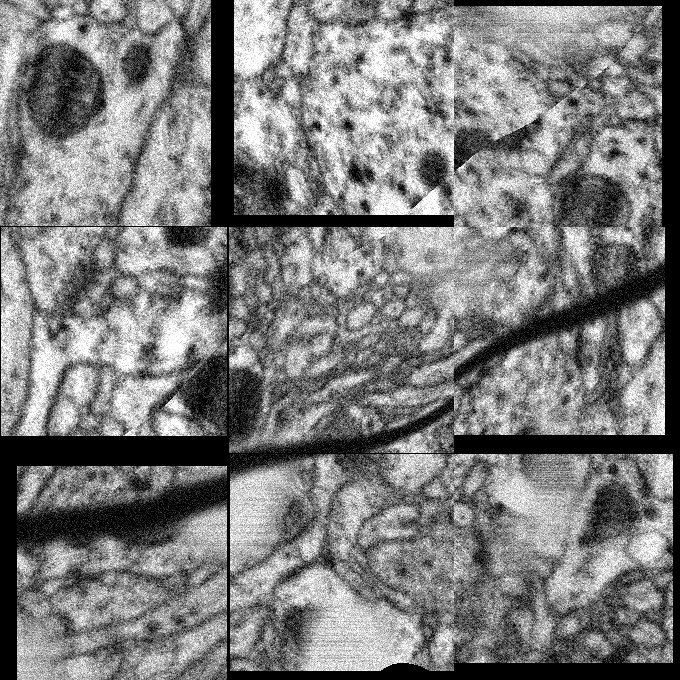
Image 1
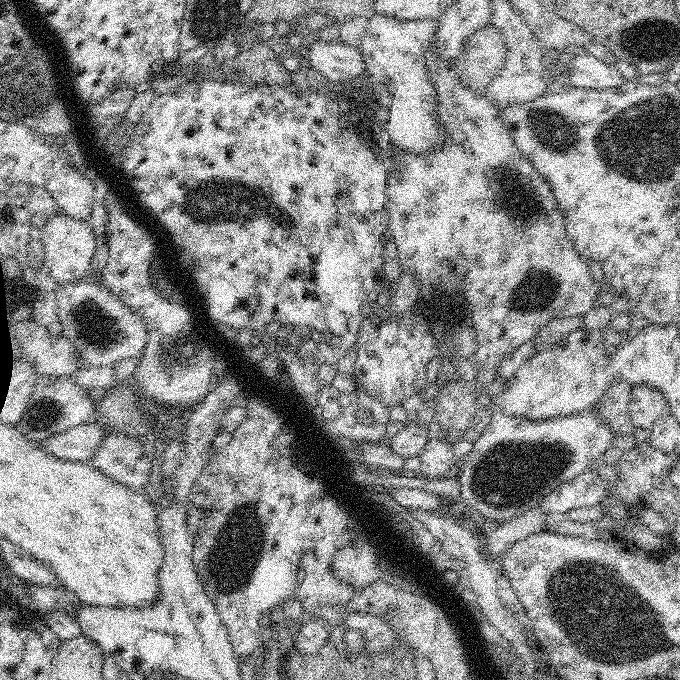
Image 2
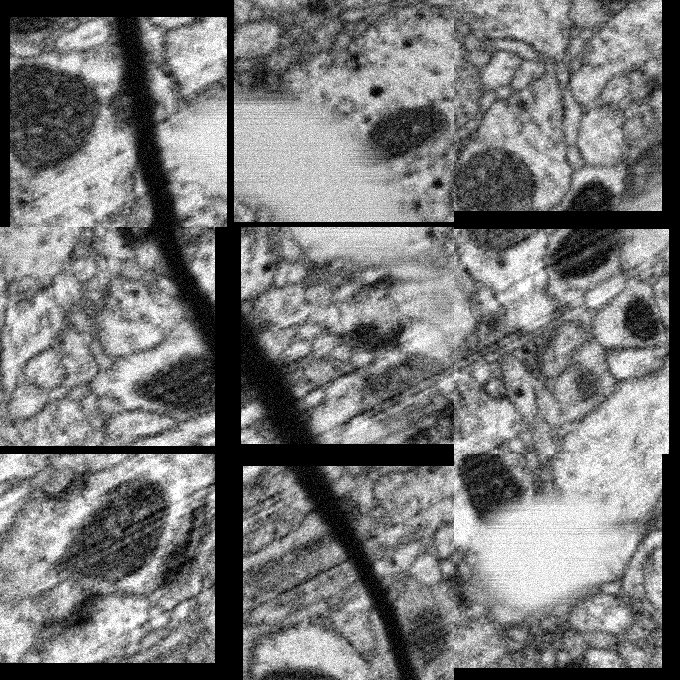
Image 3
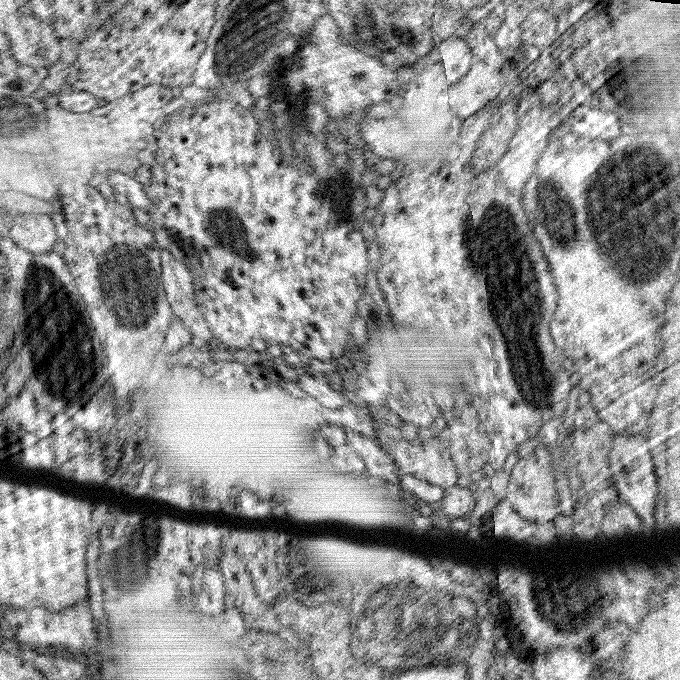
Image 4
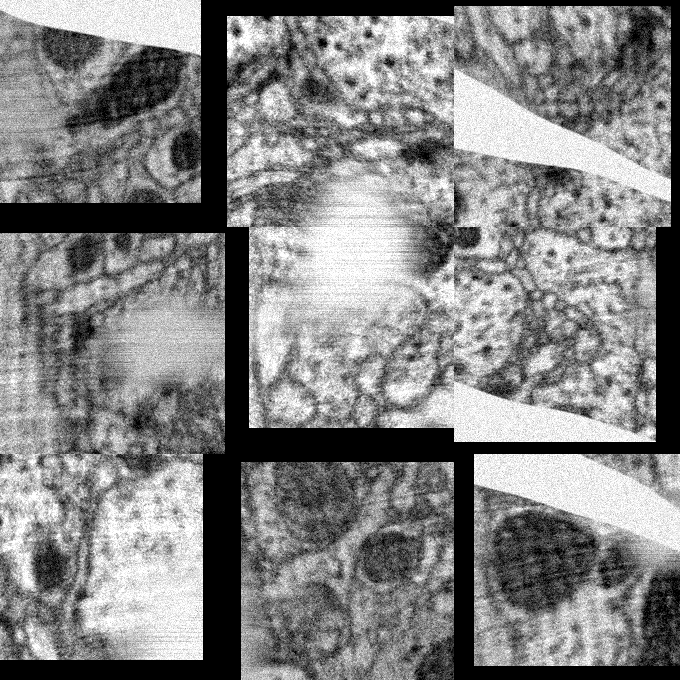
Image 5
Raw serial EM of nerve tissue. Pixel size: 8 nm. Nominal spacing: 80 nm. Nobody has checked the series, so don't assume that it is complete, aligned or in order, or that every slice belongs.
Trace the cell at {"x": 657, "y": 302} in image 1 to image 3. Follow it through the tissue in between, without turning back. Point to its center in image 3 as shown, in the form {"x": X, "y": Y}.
{"x": 627, "y": 365}

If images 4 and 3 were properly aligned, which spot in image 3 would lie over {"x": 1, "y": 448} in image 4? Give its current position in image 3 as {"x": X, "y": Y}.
{"x": 640, "y": 309}

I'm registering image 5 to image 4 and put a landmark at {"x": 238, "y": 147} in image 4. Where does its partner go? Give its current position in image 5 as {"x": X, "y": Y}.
{"x": 455, "y": 311}

